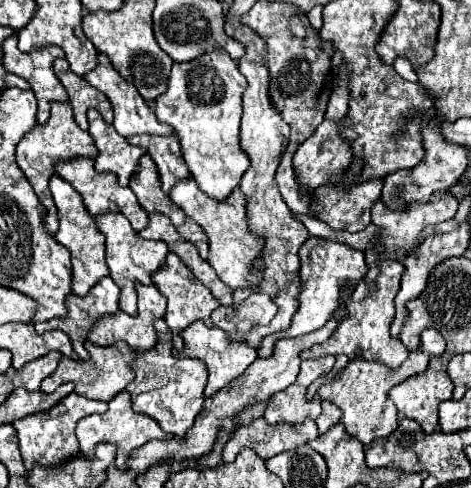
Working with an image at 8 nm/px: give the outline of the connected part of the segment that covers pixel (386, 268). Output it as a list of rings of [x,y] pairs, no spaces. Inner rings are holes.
[[[379,261],[379,277],[377,277],[377,291],[369,291],[365,281],[359,281],[355,287],[353,297],[347,303],[347,317],[339,323],[335,333],[329,337],[329,341],[321,345],[313,345],[311,349],[301,353],[301,359],[317,359],[317,357],[339,357],[347,355],[349,359],[367,359],[367,361],[381,361],[389,369],[397,369],[409,355],[409,351],[401,345],[399,339],[393,339],[389,335],[391,321],[395,317],[395,295],[399,291],[399,281],[403,273],[403,263],[401,261]]]

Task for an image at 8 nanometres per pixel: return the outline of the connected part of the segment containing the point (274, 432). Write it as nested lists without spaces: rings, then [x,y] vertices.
[[[257,419],[251,425],[243,425],[235,431],[235,437],[223,449],[223,463],[233,463],[241,449],[247,447],[267,461],[273,455],[301,447],[317,437],[319,433],[313,419],[299,425],[277,423],[275,427],[269,425],[265,419]]]

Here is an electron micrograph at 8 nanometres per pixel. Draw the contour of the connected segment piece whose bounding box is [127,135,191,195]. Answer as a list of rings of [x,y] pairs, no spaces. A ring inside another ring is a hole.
[[[137,135],[137,137],[127,137],[129,143],[145,147],[147,153],[153,157],[159,177],[161,177],[161,189],[169,195],[169,189],[177,181],[187,181],[191,179],[191,173],[185,165],[185,159],[181,155],[181,147],[175,135],[171,137],[151,137],[151,135]]]

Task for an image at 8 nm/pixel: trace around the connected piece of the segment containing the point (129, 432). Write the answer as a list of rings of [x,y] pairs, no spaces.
[[[121,391],[117,397],[113,397],[109,401],[109,411],[105,415],[89,415],[85,419],[81,419],[77,423],[77,431],[75,431],[79,445],[81,445],[81,453],[89,459],[93,459],[93,449],[99,443],[113,443],[117,445],[117,469],[127,469],[127,461],[129,455],[139,449],[141,445],[149,443],[151,439],[165,439],[171,437],[171,433],[167,435],[157,421],[153,421],[153,417],[145,417],[143,413],[135,413],[131,409],[131,397],[127,391]]]

